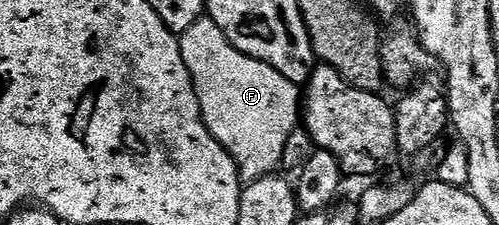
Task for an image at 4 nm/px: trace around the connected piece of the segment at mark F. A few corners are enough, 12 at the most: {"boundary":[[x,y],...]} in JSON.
{"boundary":[[211,17],[179,38],[244,183],[280,168],[301,90]]}

